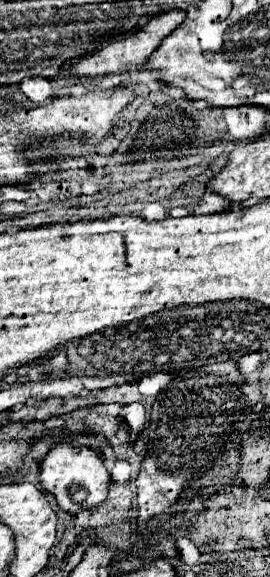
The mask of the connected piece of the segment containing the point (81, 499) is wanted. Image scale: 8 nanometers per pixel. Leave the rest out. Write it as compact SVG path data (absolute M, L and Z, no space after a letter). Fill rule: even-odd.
M55 445L41 463L41 487L51 495L55 495L57 505L65 513L77 515L79 511L97 507L107 499L109 471L105 469L101 457L89 447Z

